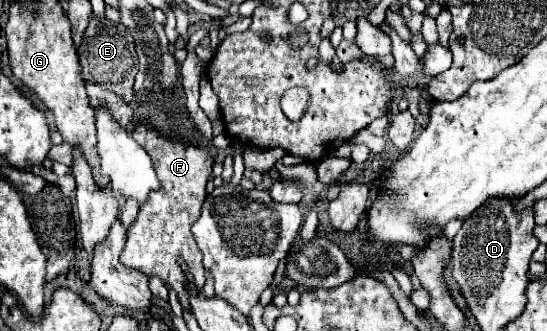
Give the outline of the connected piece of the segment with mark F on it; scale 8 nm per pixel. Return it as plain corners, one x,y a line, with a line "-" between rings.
136,127
134,139
146,149
150,159
154,161
160,189
148,195
134,225
130,227
126,247
120,255
120,263
138,269
148,277
162,279
168,289
176,291
182,307
190,311
186,293
186,273
182,271
178,257
181,257
189,267
194,284
202,287
206,281
202,254
198,251
196,239
190,229
196,223
206,201
206,181
212,173
212,155
198,145
182,145
178,141
164,139
156,131
150,131
146,127

